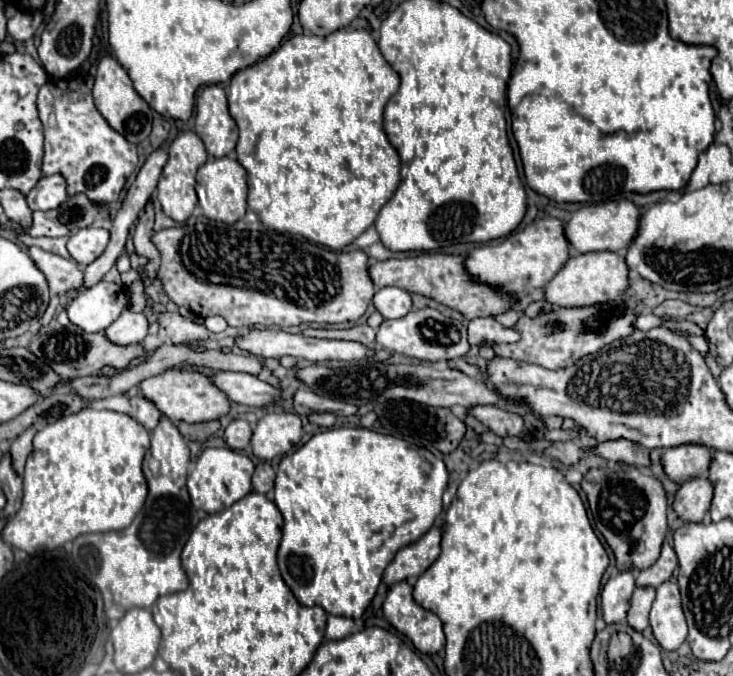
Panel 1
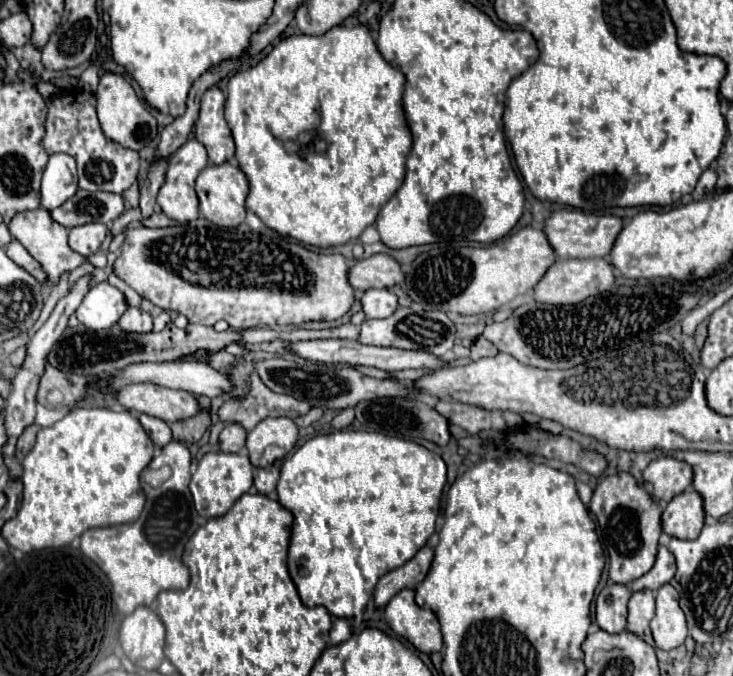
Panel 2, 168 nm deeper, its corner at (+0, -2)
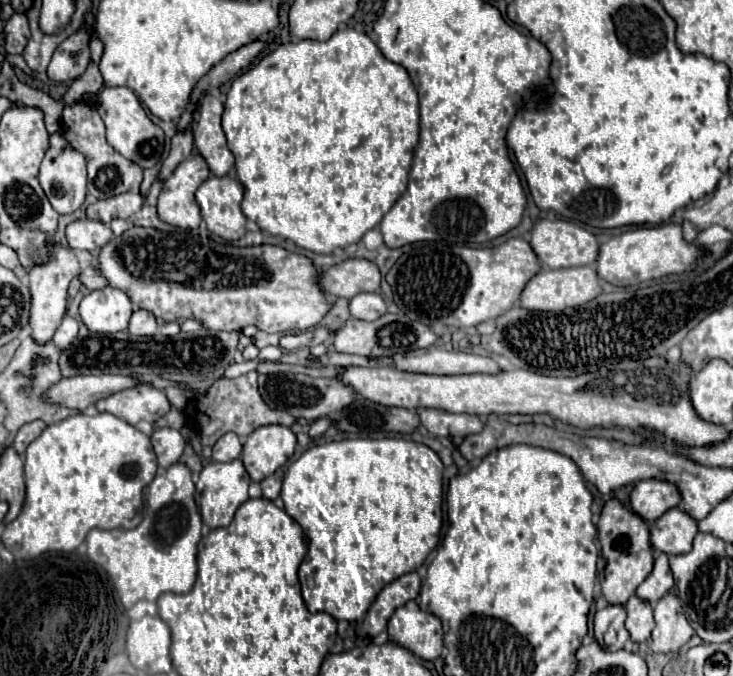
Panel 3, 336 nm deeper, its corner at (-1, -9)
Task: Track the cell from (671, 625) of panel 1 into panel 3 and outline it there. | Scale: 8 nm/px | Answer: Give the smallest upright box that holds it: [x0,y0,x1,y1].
[652,595,694,653]

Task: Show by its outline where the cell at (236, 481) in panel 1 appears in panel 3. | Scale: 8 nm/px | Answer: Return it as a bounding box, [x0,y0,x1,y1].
[194,459,250,529]

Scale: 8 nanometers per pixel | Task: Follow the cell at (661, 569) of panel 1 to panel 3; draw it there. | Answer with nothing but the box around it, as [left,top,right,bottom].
[636,551,674,605]

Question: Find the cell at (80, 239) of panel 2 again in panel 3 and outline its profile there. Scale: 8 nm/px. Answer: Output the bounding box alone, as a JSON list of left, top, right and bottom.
[66,219,112,251]

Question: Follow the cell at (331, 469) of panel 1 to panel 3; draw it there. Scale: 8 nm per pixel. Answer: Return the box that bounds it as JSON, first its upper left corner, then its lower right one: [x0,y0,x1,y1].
[280,437,444,622]

